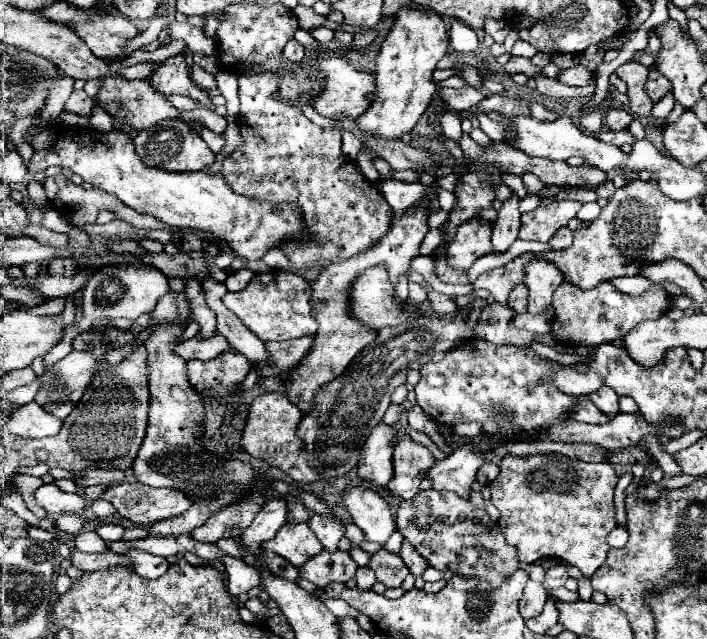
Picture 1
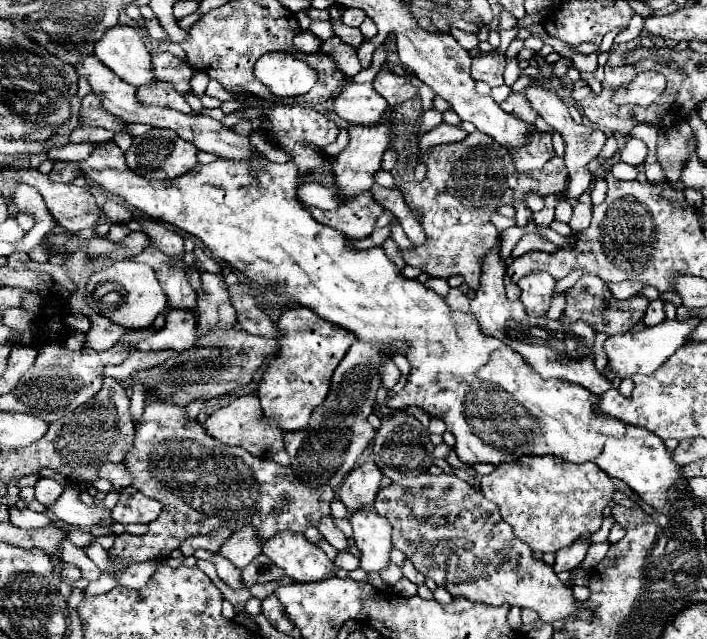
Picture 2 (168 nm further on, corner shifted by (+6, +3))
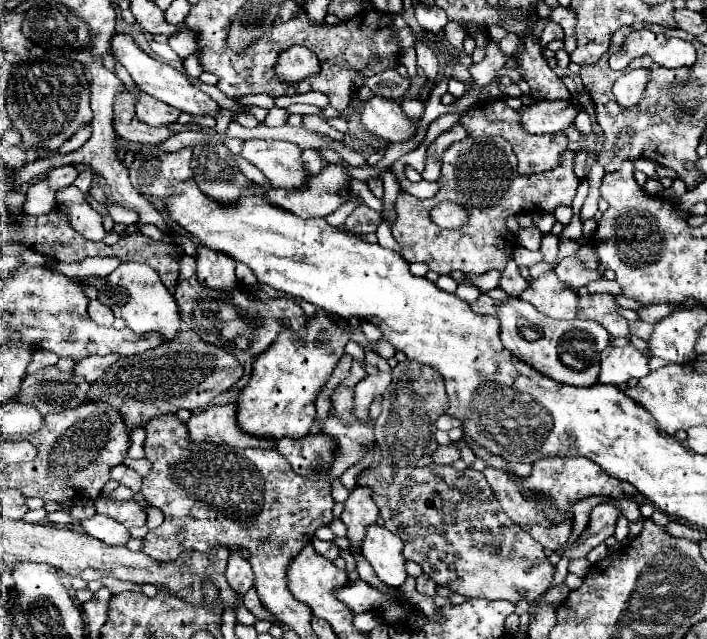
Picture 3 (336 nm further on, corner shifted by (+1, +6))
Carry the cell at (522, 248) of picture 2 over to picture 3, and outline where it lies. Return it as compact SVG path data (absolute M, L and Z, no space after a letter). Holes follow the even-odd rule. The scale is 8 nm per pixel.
M516 246L514 248L514 262L518 264L518 266L532 266L532 264L536 264L536 262L540 262L542 260L542 254L540 254L540 250L536 250L536 252L530 252L530 250L524 250L524 246Z

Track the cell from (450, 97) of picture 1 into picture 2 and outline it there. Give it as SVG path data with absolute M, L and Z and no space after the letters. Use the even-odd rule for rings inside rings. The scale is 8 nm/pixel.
M381 69L373 81L373 89L389 103L399 105L407 99L413 99L417 95L417 89L401 75L395 75L393 71Z

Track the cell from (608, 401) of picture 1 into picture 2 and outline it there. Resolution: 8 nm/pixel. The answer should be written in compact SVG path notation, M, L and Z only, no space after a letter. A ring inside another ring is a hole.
M499 247L489 251L483 259L483 277L481 277L481 289L475 293L471 301L471 311L477 317L483 333L487 337L495 337L509 345L513 351L517 351L539 375L541 379L563 379L577 383L585 389L589 389L595 395L603 395L611 389L611 381L595 369L595 351L593 341L597 331L587 325L585 321L575 323L557 323L555 329L547 329L547 323L539 325L537 319L527 317L521 303L511 303L505 297L503 287L503 273L505 265L499 259Z

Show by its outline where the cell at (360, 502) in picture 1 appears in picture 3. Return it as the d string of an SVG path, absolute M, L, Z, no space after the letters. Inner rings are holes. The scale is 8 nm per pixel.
M380 524L368 526L362 542L362 554L384 584L392 588L400 588L404 584L408 574L404 570L402 542L388 528Z

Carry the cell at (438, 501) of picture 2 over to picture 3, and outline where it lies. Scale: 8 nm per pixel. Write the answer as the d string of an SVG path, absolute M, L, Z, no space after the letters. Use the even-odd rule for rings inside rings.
M378 464L366 468L360 474L358 484L370 486L374 490L372 498L380 508L384 526L404 542L404 558L418 562L438 586L446 586L450 592L462 594L466 598L508 600L512 604L520 600L534 604L552 588L556 566L550 564L550 560L542 552L544 548L540 546L540 542L528 536L514 522L510 522L510 518L502 512L482 472L476 472L472 468L460 472L452 466L440 464L430 464L424 468Z

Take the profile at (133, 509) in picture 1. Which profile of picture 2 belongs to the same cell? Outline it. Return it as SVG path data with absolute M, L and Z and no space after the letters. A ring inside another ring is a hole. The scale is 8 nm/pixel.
M135 487L123 489L123 497L117 501L115 509L111 511L113 521L117 523L151 523L159 517L161 505L159 501L145 497Z

